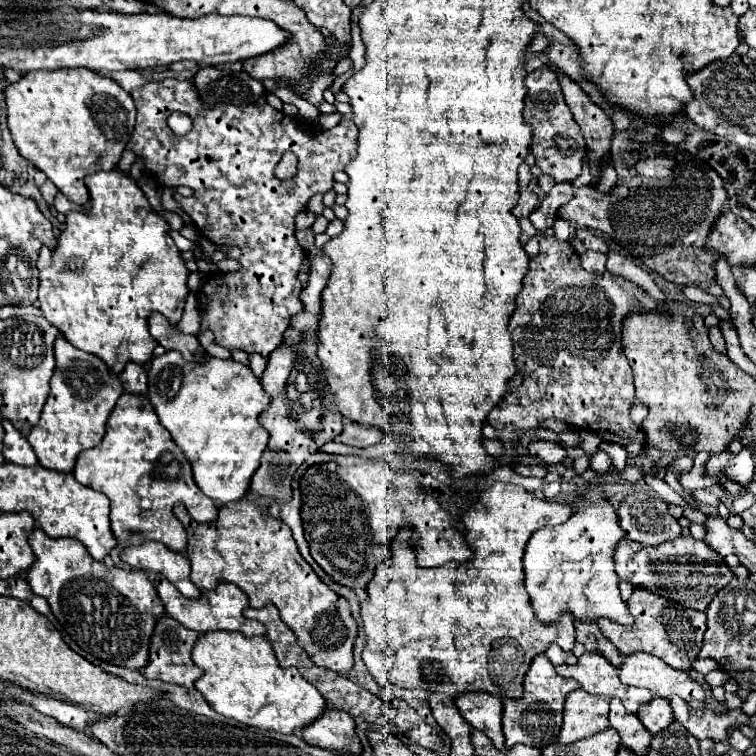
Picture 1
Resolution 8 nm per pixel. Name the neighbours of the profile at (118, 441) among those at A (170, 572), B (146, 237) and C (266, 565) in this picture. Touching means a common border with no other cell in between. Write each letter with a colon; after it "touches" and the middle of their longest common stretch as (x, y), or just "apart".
A: touches (156, 541)
B: apart
C: touches (192, 518)

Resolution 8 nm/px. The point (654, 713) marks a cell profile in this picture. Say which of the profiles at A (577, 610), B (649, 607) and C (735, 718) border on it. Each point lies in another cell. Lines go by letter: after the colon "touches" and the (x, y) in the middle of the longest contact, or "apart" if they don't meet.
A: apart
B: apart
C: touches (671, 709)

